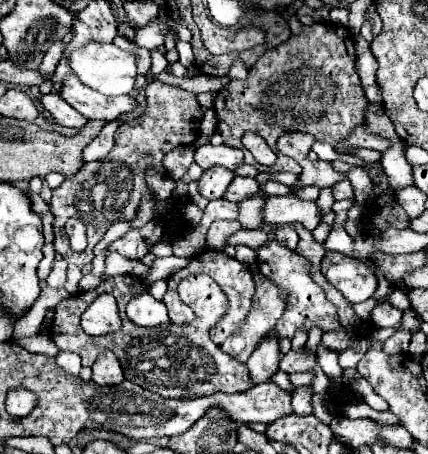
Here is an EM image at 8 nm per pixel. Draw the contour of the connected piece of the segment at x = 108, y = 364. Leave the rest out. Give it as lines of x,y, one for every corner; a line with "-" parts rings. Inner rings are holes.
112,350
102,352
92,364
92,380
100,386
114,386
124,380
120,362

